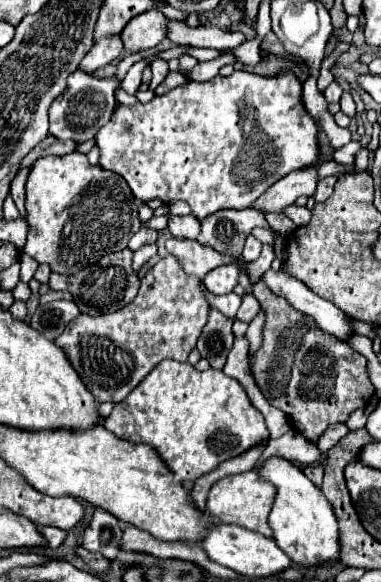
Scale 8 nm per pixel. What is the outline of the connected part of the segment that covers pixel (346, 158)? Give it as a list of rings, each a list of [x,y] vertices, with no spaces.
[[[352,141],[340,149],[334,151],[334,161],[338,163],[354,163],[354,153],[360,149],[360,143],[358,141]]]

